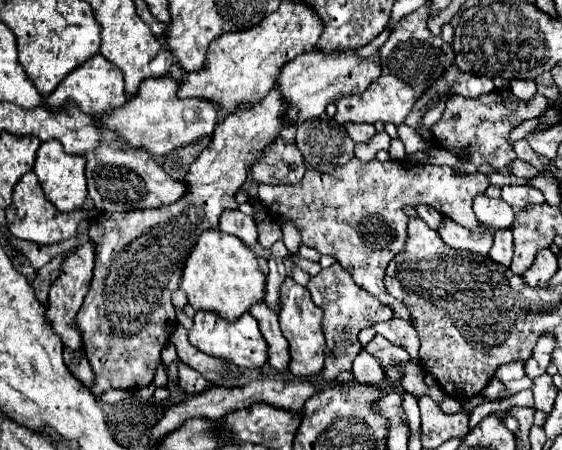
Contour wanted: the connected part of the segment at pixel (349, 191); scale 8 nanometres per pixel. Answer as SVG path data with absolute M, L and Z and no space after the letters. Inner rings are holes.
M355 158L349 164L335 168L331 174L319 174L319 172L315 174L315 172L307 170L303 180L297 184L289 184L289 186L259 184L257 194L259 194L259 200L261 200L263 208L267 210L267 214L271 214L277 222L293 220L295 224L299 224L303 244L315 248L317 252L321 252L325 256L331 256L331 258L335 256L335 260L353 276L357 286L365 288L381 304L389 306L393 310L395 318L403 318L409 324L413 324L413 318L411 318L407 306L401 304L401 300L389 296L389 292L385 292L385 286L383 286L383 276L385 276L385 268L387 268L389 260L397 252L401 252L401 248L405 246L405 240L407 240L407 220L409 218L403 212L403 206L417 206L417 204L421 204L421 200L425 200L425 204L429 204L433 208L443 208L443 216L473 230L479 224L479 220L475 218L475 214L471 210L471 202L473 202L473 196L483 194L487 190L487 186L489 186L489 176L481 174L481 172L457 174L449 166L433 166L433 164L411 166L409 162L397 162L397 160L389 160L389 162L371 160L365 164L359 158Z

